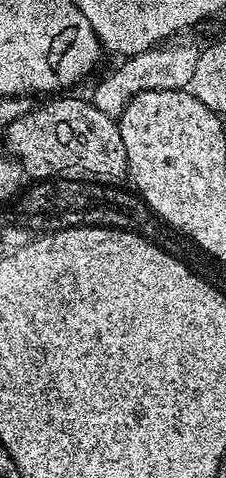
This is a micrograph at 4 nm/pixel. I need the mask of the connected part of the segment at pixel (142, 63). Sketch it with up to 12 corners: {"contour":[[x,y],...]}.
{"contour":[[169,41],[120,60],[91,101],[119,117],[144,91],[186,90],[198,44]]}

